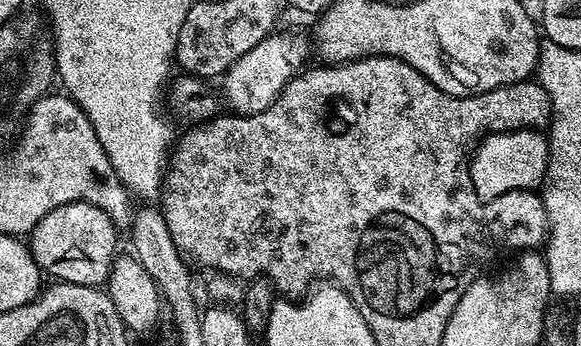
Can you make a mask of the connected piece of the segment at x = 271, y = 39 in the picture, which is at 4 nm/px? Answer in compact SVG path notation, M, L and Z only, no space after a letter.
M281 30L271 32L264 38L264 42L252 46L252 50L248 50L248 54L244 54L244 58L237 60L224 74L221 91L224 93L225 103L229 107L231 104L234 107L231 109L239 116L251 116L268 110L268 106L276 102L292 77L303 71L310 52L312 56L311 41L307 37L305 40L300 33Z

